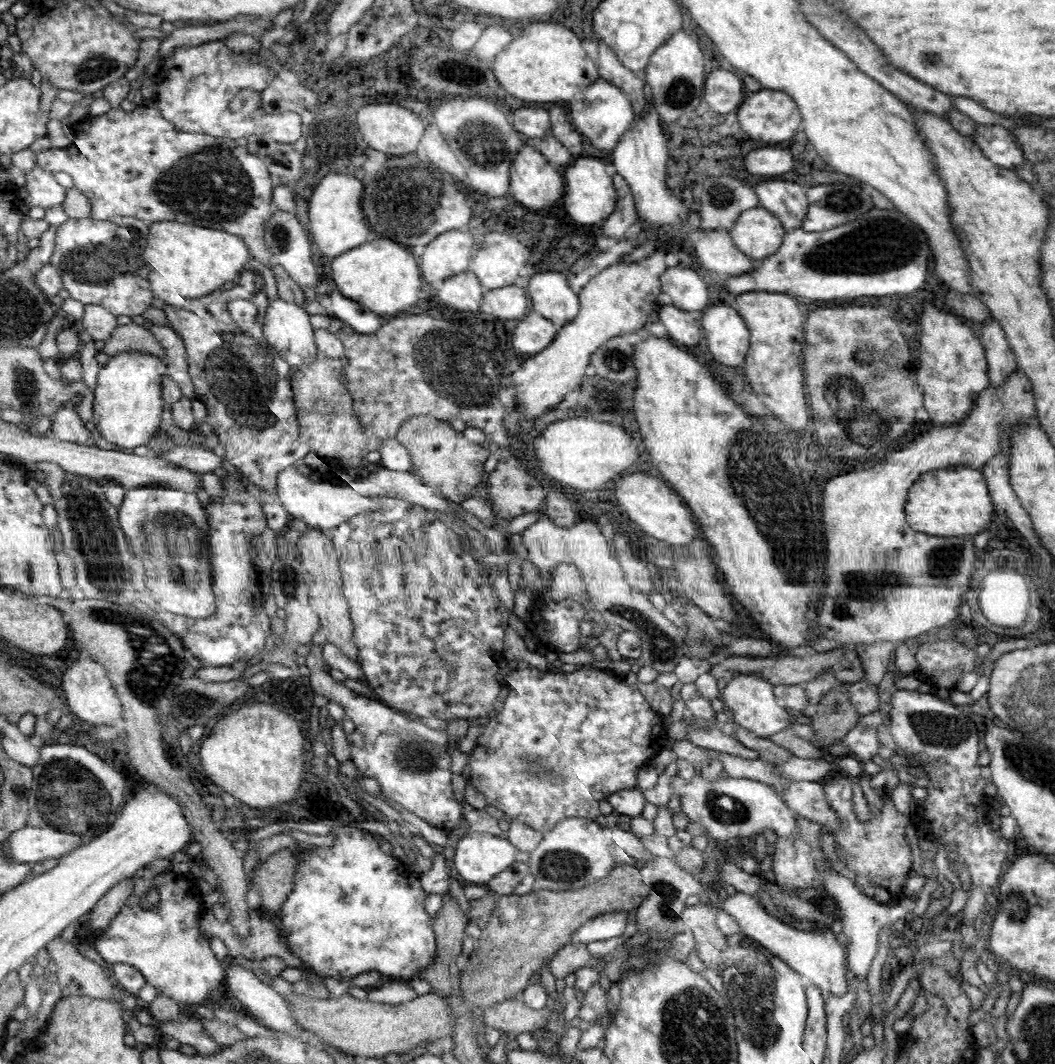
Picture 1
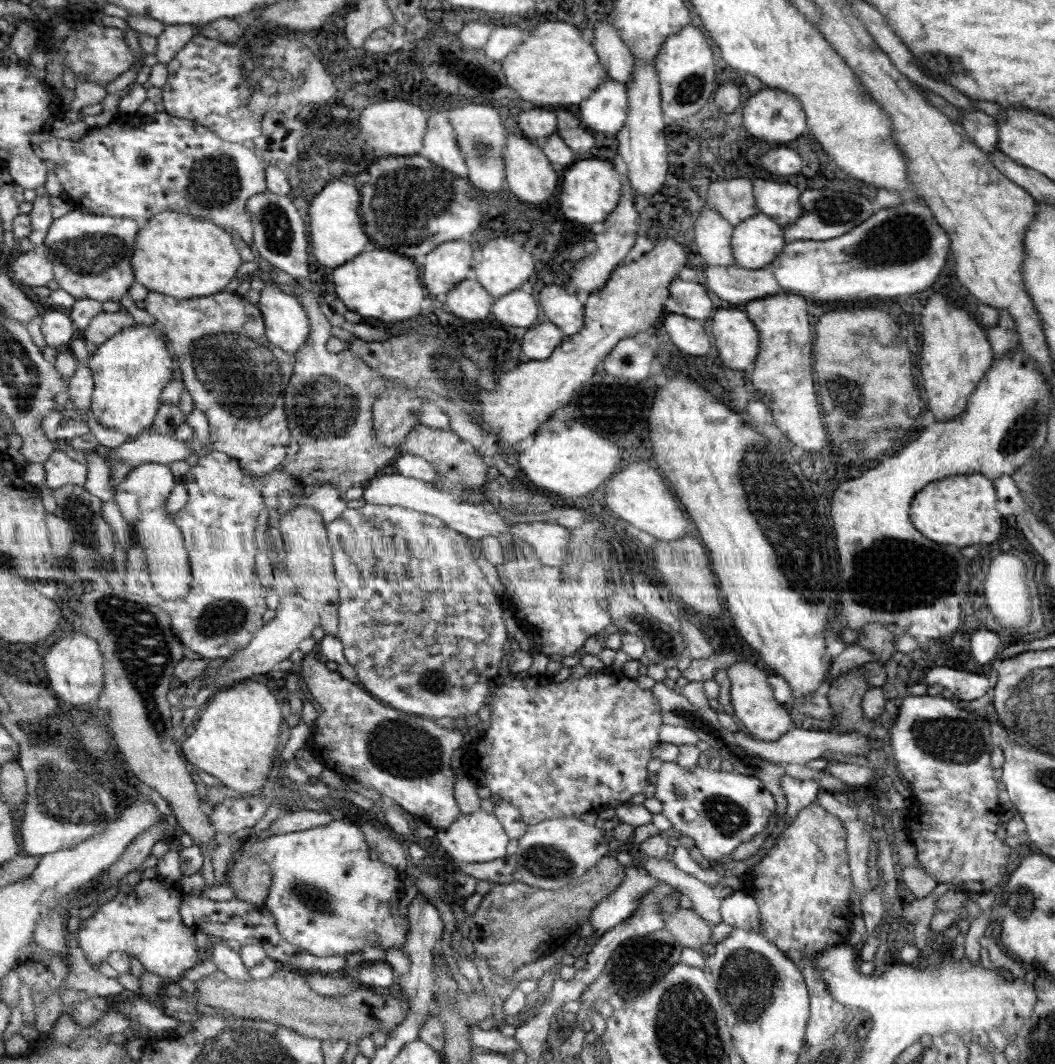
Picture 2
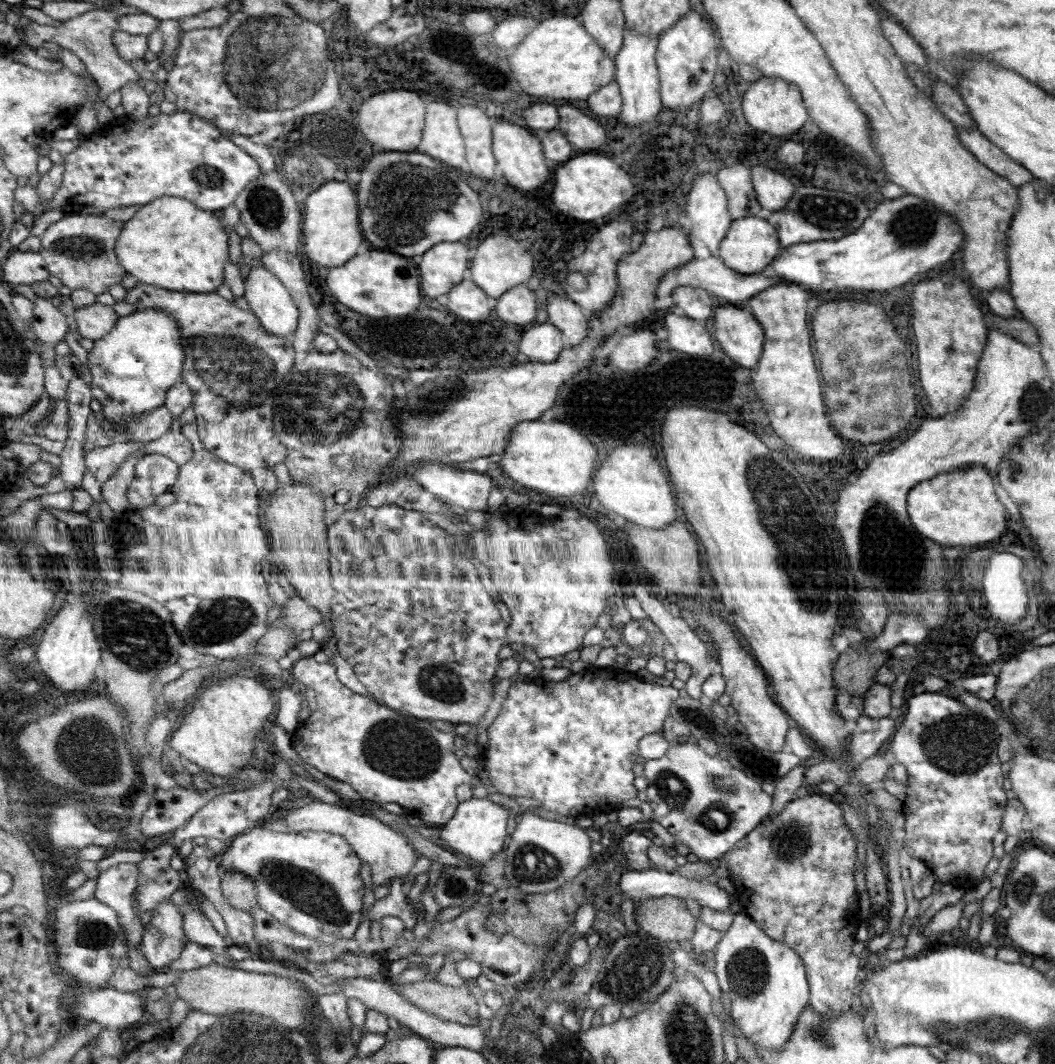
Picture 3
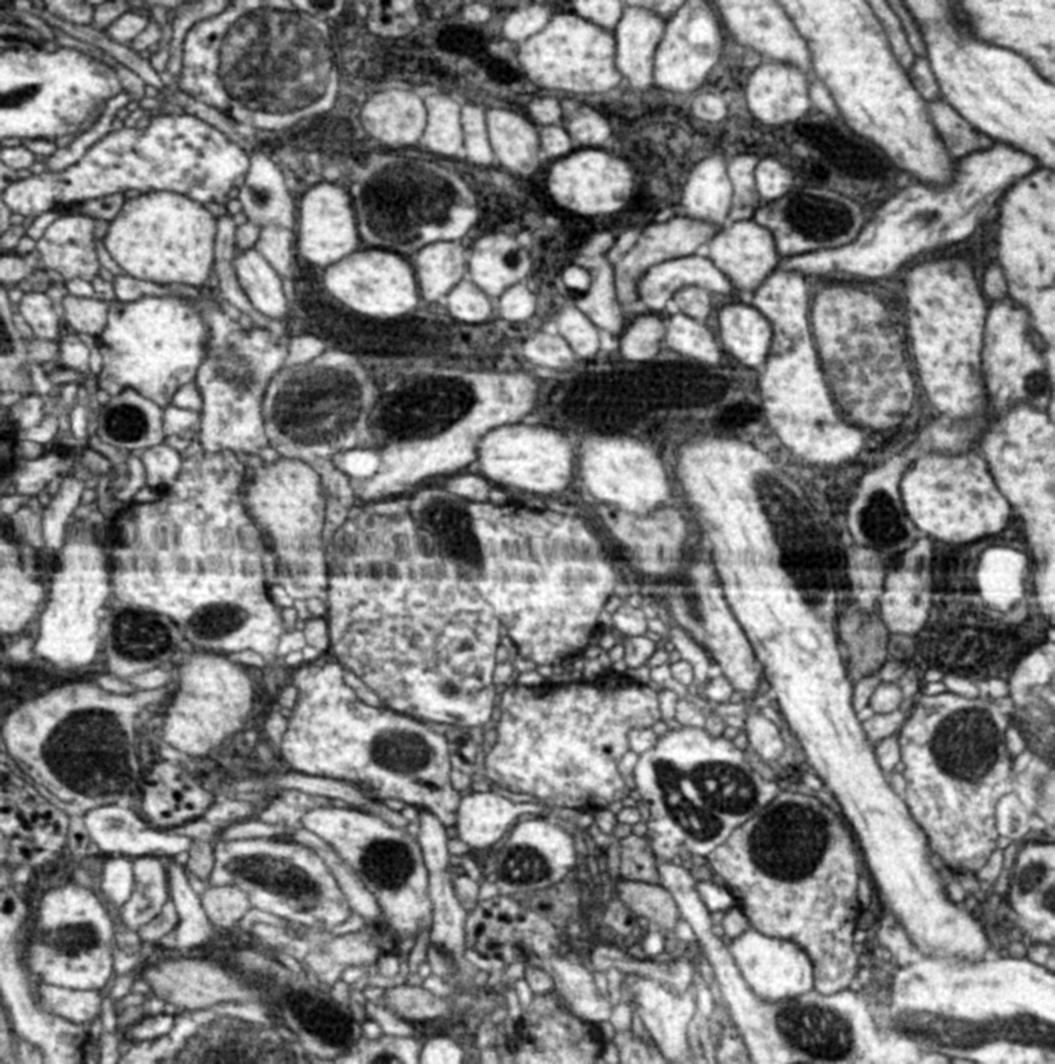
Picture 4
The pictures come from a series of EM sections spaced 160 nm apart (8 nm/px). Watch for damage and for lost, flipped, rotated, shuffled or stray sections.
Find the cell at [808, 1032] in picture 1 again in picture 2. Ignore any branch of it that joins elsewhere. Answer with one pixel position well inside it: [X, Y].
[802, 885]

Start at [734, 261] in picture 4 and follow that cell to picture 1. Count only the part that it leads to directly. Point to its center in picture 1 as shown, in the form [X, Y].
[758, 233]

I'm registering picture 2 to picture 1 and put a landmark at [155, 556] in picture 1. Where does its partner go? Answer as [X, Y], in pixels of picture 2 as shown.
[149, 549]

